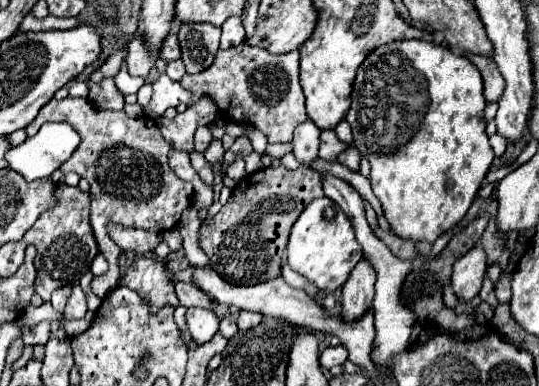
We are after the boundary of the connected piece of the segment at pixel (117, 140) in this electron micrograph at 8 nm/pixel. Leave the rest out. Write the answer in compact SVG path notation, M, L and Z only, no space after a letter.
M50 99L40 109L38 117L26 127L26 133L32 137L48 121L68 121L82 137L76 153L60 169L64 173L76 171L90 183L90 227L94 231L100 253L110 265L104 275L92 279L90 287L96 297L104 299L118 285L118 279L122 275L118 267L122 249L118 249L118 245L106 233L106 223L114 221L124 227L142 227L154 233L168 231L178 225L182 211L192 205L192 183L182 181L170 169L170 145L164 141L156 121L152 121L150 117L130 119L124 109L96 109L88 99Z

